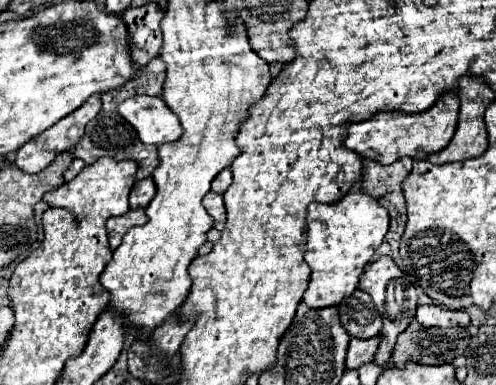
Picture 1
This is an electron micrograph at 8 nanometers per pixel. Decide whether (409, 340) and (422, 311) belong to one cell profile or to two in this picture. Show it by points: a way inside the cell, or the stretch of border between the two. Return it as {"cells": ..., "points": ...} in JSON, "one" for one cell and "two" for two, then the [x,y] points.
{"cells":"two","points":[[416,318],[419,321],[419,324],[421,324],[421,326],[425,326],[425,328],[458,328],[462,331],[471,329]]}

